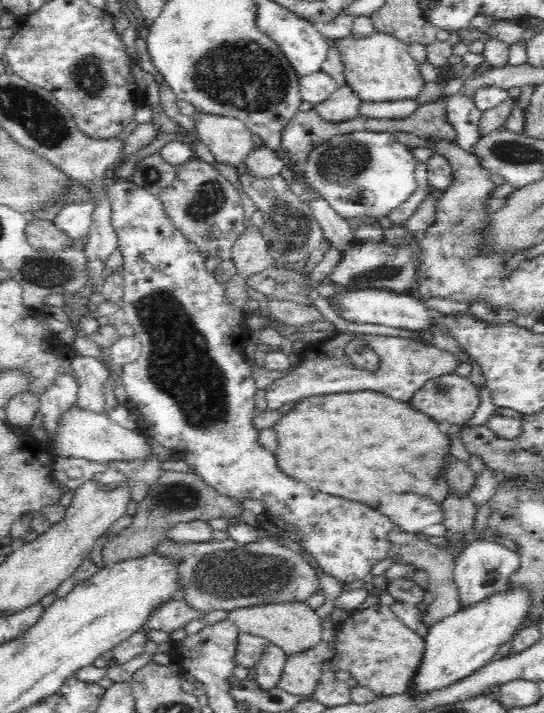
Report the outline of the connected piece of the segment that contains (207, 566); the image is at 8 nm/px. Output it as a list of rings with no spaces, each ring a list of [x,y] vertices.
[[[166,538],[156,545],[154,551],[158,556],[179,560],[177,579],[181,584],[182,599],[188,607],[202,613],[232,611],[262,604],[302,602],[321,590],[315,568],[306,558],[273,539],[238,544],[230,538],[211,539],[203,543],[176,543]]]

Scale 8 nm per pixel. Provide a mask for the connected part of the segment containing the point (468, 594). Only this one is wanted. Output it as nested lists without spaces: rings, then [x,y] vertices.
[[[476,539],[470,544],[464,544],[463,551],[456,557],[453,579],[458,587],[460,605],[464,609],[471,608],[479,602],[495,596],[496,593],[504,591],[509,576],[520,568],[520,557],[517,551],[512,551],[494,541],[483,539]]]

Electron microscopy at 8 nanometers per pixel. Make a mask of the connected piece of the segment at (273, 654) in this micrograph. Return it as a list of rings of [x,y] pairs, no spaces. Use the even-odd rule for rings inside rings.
[[[273,643],[266,648],[255,666],[257,671],[255,680],[262,690],[272,690],[278,687],[288,658],[289,655]]]

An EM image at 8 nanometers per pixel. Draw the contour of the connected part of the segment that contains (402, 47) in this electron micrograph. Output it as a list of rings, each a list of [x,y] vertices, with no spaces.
[[[374,31],[364,38],[348,36],[335,39],[333,44],[340,53],[345,84],[363,101],[382,102],[404,99],[416,99],[426,83],[420,64],[408,53],[409,46],[388,33]]]

